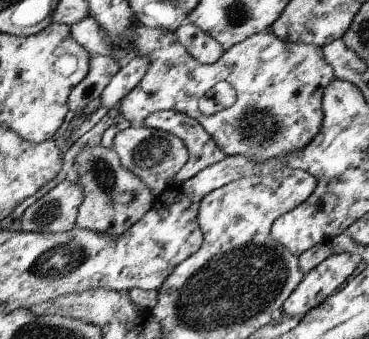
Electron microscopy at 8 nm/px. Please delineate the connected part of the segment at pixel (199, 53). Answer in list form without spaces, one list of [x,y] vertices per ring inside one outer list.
[[[182,23],[175,32],[178,41],[186,48],[186,51],[202,65],[215,64],[225,52],[217,39],[193,23]]]

